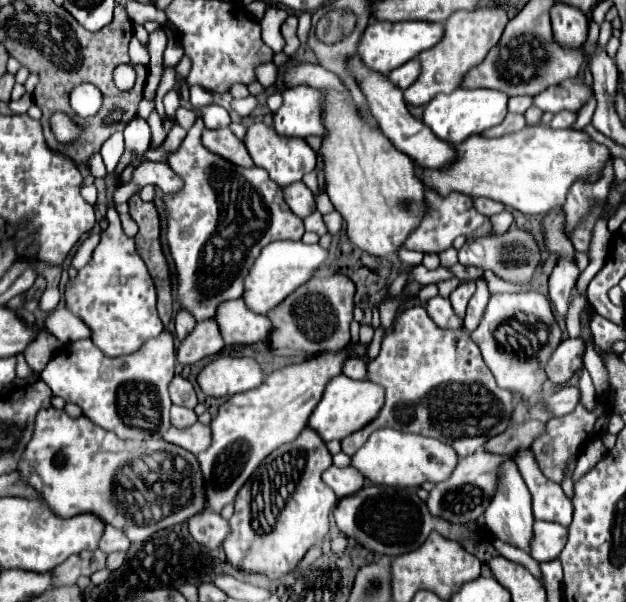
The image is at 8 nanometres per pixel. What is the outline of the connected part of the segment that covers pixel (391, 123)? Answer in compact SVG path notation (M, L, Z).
M352 56L352 66L354 66L352 76L356 76L356 84L360 84L360 90L364 92L370 112L380 124L380 130L384 132L384 136L388 136L392 140L392 144L400 152L410 156L418 168L440 170L440 168L446 168L456 158L456 152L448 142L438 140L434 136L434 132L428 130L426 124L422 124L420 120L410 116L406 102L402 98L402 90L396 88L392 82L388 82L388 76L380 76L378 72L368 72L368 68L364 68L364 64L360 64L358 56Z

